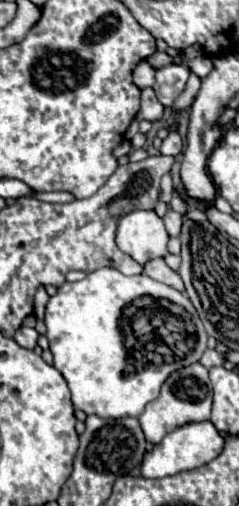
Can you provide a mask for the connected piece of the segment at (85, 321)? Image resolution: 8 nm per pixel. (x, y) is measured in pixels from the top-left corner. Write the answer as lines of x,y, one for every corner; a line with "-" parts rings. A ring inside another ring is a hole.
111,267
97,269
81,281
63,283
57,293
49,297
45,307
45,325
45,335
53,353
53,365
69,383
73,407
85,411
87,415
107,419
139,417
147,401
159,397
163,381
173,371
199,361
207,349
205,327
187,295
147,277
145,273
127,277

